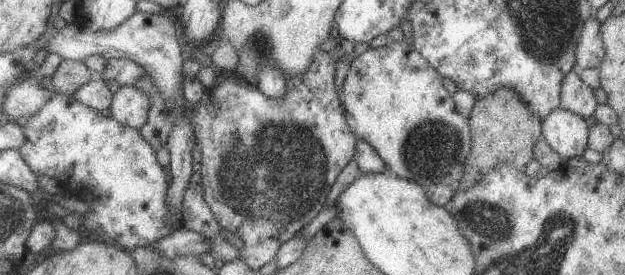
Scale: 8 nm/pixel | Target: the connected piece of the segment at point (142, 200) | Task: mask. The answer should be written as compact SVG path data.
M51 89L50 93L50 101L40 109L40 111L36 111L34 115L30 115L27 118L23 129L24 135L26 135L25 145L20 149L22 158L26 161L28 167L34 171L34 174L37 175L46 175L46 177L53 178L57 180L59 185L62 185L68 181L70 183L71 179L76 181L76 191L75 195L78 195L80 199L83 199L88 203L88 207L90 207L90 211L88 213L84 213L84 225L83 231L84 233L89 233L90 231L98 231L104 232L107 237L110 239L114 239L120 247L129 253L136 248L150 246L151 243L154 243L157 239L162 239L166 237L168 234L171 234L174 230L178 228L184 227L184 219L180 220L172 220L170 215L168 215L168 189L170 189L170 183L166 181L166 173L164 173L163 167L160 166L160 163L157 161L156 152L152 149L152 145L142 137L142 131L138 129L133 129L123 125L122 123L118 123L116 119L112 117L104 117L100 111L96 111L96 109L92 109L92 107L88 107L88 105L84 105L84 103L80 103L78 99L74 99L73 95L64 95L64 93L58 93Z

